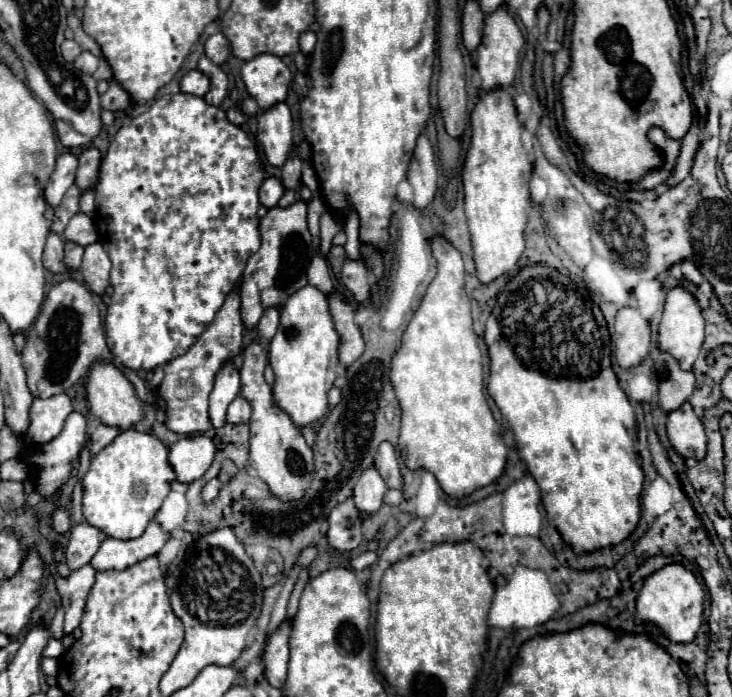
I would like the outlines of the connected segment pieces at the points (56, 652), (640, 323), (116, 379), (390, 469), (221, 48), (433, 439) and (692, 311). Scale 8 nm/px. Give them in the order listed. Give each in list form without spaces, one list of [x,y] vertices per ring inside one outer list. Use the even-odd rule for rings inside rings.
[[[53,637],[49,640],[46,648],[43,651],[43,657],[59,658],[65,651],[62,639],[54,639]]]
[[[626,307],[616,315],[616,361],[622,369],[640,365],[650,355],[650,325],[638,309]]]
[[[98,361],[88,371],[88,407],[94,417],[98,417],[108,427],[118,427],[122,431],[134,427],[142,421],[142,405],[136,397],[136,391],[132,383],[122,375],[120,369],[116,369],[112,363]]]
[[[382,443],[376,455],[376,469],[380,471],[384,483],[388,489],[402,489],[402,475],[400,475],[400,465],[396,459],[396,451],[390,443]]]
[[[216,33],[216,35],[208,37],[208,41],[206,41],[206,57],[212,63],[222,65],[228,59],[228,53],[230,53],[230,43],[222,33]]]
[[[442,237],[432,239],[432,251],[438,263],[438,273],[428,285],[420,307],[416,309],[406,333],[402,335],[402,345],[392,359],[390,381],[402,409],[400,455],[406,467],[430,471],[448,497],[464,499],[476,489],[492,485],[502,477],[506,465],[506,445],[502,443],[500,427],[484,397],[482,353],[472,329],[470,299],[464,291],[462,255]]]
[[[674,287],[668,295],[666,295],[666,305],[664,305],[664,315],[660,321],[660,329],[658,329],[658,343],[662,351],[668,351],[678,363],[682,371],[690,371],[700,349],[704,343],[704,317],[702,317],[702,309],[698,305],[698,301],[686,293],[682,287]]]

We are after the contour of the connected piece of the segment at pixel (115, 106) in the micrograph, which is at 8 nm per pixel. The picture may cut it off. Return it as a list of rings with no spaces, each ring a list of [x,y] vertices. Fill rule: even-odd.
[[[110,81],[108,91],[102,95],[102,107],[110,111],[126,111],[130,107],[130,95],[116,81]]]

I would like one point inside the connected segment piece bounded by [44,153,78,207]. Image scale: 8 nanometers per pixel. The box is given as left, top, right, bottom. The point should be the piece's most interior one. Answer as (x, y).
(63, 177)

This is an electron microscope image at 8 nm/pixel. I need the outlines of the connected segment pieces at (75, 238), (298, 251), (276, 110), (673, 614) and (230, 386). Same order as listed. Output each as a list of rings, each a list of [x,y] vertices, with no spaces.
[[[78,213],[70,219],[68,227],[64,229],[64,235],[62,235],[66,241],[72,241],[72,243],[78,243],[82,247],[88,247],[92,243],[98,241],[98,229],[96,229],[96,223],[92,217],[84,215],[84,213]]]
[[[296,201],[294,205],[280,209],[274,207],[266,213],[266,217],[260,221],[260,237],[262,245],[256,253],[250,255],[244,275],[242,275],[242,287],[240,287],[240,297],[242,297],[242,323],[246,329],[258,327],[260,315],[268,307],[282,307],[290,295],[294,295],[300,287],[308,285],[308,265],[312,259],[312,237],[308,231],[306,223],[306,203]]]
[[[278,103],[258,117],[258,141],[264,147],[268,163],[274,167],[282,167],[288,157],[288,151],[292,147],[292,115],[290,115],[290,109],[286,103]]]
[[[668,565],[656,573],[652,573],[636,599],[636,625],[650,623],[660,629],[660,633],[670,639],[672,643],[692,643],[696,639],[696,633],[702,625],[702,613],[704,613],[704,591],[694,573],[690,573],[684,565]]]
[[[226,363],[218,375],[216,375],[216,383],[214,389],[210,393],[210,423],[220,429],[226,423],[226,409],[228,405],[238,397],[240,393],[240,375],[238,369],[232,363]]]

